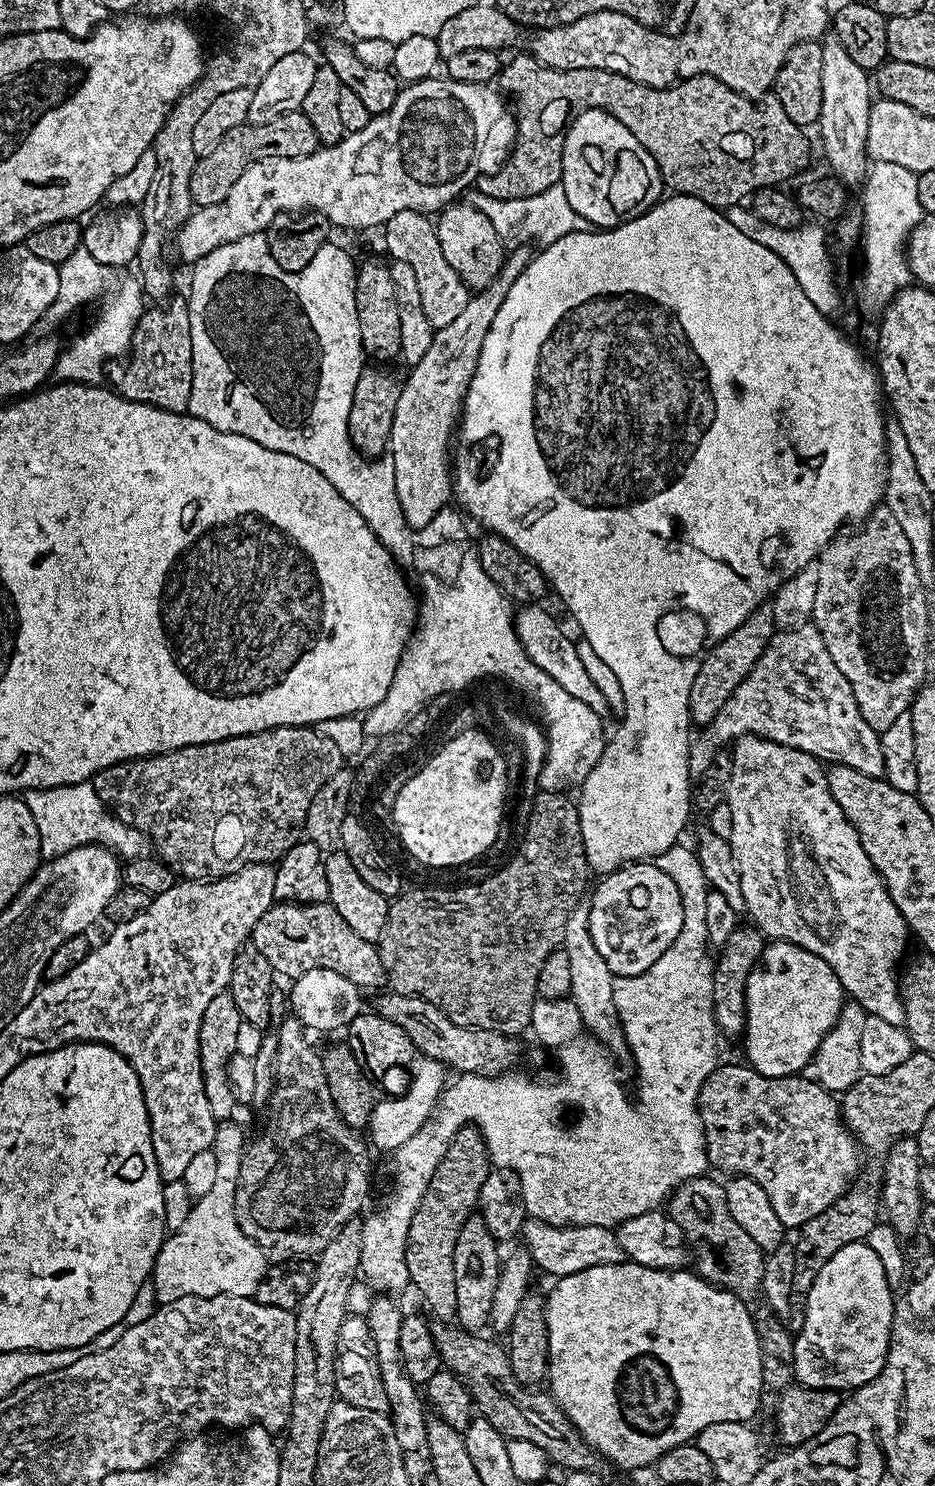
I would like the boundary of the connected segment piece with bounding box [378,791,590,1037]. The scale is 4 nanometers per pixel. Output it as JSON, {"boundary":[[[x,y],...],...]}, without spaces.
{"boundary":[[[537,791],[531,803],[532,809],[529,811],[525,830],[519,837],[520,845],[517,846],[516,853],[493,876],[488,876],[485,880],[478,881],[477,884],[468,884],[465,888],[412,888],[409,892],[408,889],[401,891],[400,895],[388,905],[386,926],[378,941],[384,974],[391,991],[399,992],[402,995],[420,996],[426,1002],[436,1006],[442,1014],[457,1023],[458,1026],[501,1032],[502,1035],[512,1037],[519,1037],[523,1034],[522,1032],[529,1031],[534,1002],[538,999],[536,991],[538,990],[538,973],[542,970],[542,962],[546,962],[546,958],[557,952],[563,945],[566,922],[572,911],[576,909],[576,905],[581,903],[583,896],[580,895],[583,894],[584,887],[586,887],[585,892],[589,887],[588,876],[590,877],[588,859],[584,853],[584,843],[582,842],[582,830],[580,829],[580,810],[574,803],[573,797],[563,792]]]}

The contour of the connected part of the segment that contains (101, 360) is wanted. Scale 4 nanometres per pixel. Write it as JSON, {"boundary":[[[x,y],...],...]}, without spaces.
{"boundary":[[[128,280],[108,301],[100,312],[100,317],[88,328],[85,336],[80,336],[69,348],[65,347],[56,359],[55,375],[64,382],[99,385],[104,376],[104,363],[114,356],[123,357],[132,347],[132,335],[140,315],[146,311],[146,300],[139,283]]]}

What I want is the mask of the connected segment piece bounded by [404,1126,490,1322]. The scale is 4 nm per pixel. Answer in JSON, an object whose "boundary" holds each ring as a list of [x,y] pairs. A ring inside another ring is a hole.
{"boundary":[[[459,1128],[456,1137],[448,1143],[442,1162],[438,1162],[410,1222],[404,1255],[408,1279],[411,1287],[420,1291],[421,1298],[428,1303],[431,1315],[437,1320],[455,1321],[458,1297],[454,1291],[454,1242],[458,1242],[458,1230],[462,1230],[466,1218],[474,1215],[479,1191],[489,1171],[488,1149],[484,1147],[484,1136],[479,1128]]]}

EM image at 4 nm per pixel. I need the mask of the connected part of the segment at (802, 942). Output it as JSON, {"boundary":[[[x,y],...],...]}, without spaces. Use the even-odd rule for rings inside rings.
{"boundary":[[[741,736],[735,741],[731,749],[733,760],[733,773],[730,775],[729,788],[726,803],[730,806],[732,815],[732,857],[736,860],[738,874],[740,875],[740,885],[742,886],[742,898],[747,915],[752,915],[751,923],[764,933],[765,937],[772,940],[785,940],[791,944],[802,946],[810,950],[810,954],[818,954],[822,962],[834,970],[838,982],[843,986],[845,993],[855,1003],[861,1004],[869,1016],[882,1018],[882,1022],[903,1025],[904,1022],[904,1002],[901,989],[898,987],[898,968],[896,963],[904,956],[904,947],[910,941],[910,929],[904,920],[904,915],[898,910],[888,896],[888,891],[881,878],[879,870],[870,862],[866,850],[860,841],[860,835],[856,833],[856,827],[846,818],[842,806],[832,796],[828,788],[828,777],[826,768],[815,756],[806,754],[797,748],[782,746],[773,740],[764,740],[761,736]]]}

